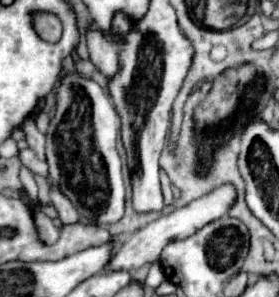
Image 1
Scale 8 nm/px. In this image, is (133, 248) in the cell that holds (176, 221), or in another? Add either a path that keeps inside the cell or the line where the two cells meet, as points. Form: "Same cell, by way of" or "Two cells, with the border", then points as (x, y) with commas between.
Same cell, by way of (154, 234)

